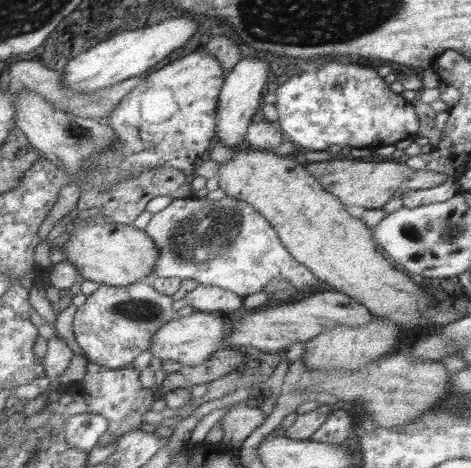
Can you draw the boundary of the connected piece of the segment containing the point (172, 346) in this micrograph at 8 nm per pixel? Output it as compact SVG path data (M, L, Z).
M194 311L189 316L177 316L157 329L157 333L153 333L153 339L147 350L161 361L169 359L182 365L197 366L205 362L215 351L223 348L221 343L228 332L228 325L227 317L219 312Z

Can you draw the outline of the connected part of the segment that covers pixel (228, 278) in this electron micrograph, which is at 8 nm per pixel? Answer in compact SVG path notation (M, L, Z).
M186 197L177 198L160 212L153 213L149 223L142 229L157 249L157 265L151 274L142 281L147 284L156 278L177 277L195 280L199 285L218 286L234 292L237 296L245 297L253 292L262 290L262 286L272 280L285 280L292 287L309 290L317 285L315 276L309 273L305 266L298 264L277 239L275 230L245 202L225 197L211 201L207 198Z

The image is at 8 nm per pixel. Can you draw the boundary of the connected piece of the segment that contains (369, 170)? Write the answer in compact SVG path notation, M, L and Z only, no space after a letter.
M356 159L327 160L327 162L311 162L306 171L317 179L325 192L333 194L341 205L359 206L363 209L380 209L392 198L393 193L403 186L408 192L429 189L440 185L445 175L431 170L414 170L405 166L402 159L397 161L362 161Z

